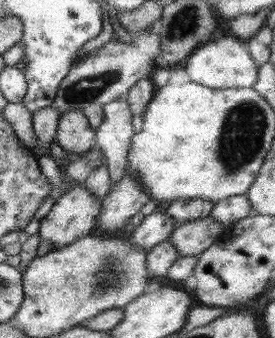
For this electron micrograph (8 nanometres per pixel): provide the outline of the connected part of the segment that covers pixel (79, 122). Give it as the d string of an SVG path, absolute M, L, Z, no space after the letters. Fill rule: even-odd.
M82 111L65 112L56 133L57 144L67 153L82 155L95 145L96 132L91 129L88 119Z

